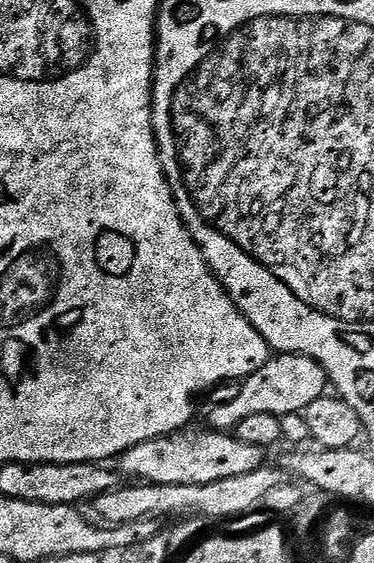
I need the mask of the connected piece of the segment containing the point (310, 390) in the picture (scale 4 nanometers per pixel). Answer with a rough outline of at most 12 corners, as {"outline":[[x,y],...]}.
{"outline":[[280,353],[239,387],[221,419],[286,418],[324,399],[311,357]]}

